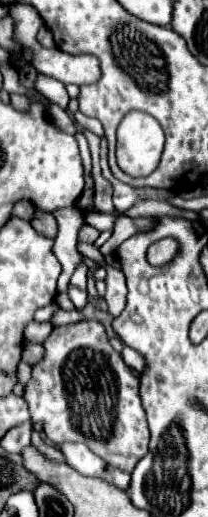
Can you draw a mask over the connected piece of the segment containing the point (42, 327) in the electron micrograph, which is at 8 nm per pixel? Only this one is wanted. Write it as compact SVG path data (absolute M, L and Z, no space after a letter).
M31 321L27 327L25 327L25 331L23 331L23 337L25 337L25 341L29 341L29 343L43 343L43 339L47 339L47 335L51 333L51 329L53 329L53 325L47 321L47 323L35 323L35 321Z

